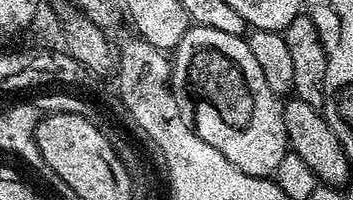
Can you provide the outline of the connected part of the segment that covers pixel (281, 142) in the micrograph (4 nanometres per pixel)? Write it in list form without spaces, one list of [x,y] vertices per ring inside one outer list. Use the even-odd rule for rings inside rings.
[[[192,25],[173,50],[171,90],[195,134],[205,139],[209,147],[217,147],[217,151],[221,151],[221,155],[225,155],[233,167],[254,177],[271,177],[274,174],[275,168],[289,151],[283,118],[284,102],[280,94],[274,93],[269,83],[265,83],[265,74],[261,72],[261,66],[243,37],[216,31],[213,27]]]

